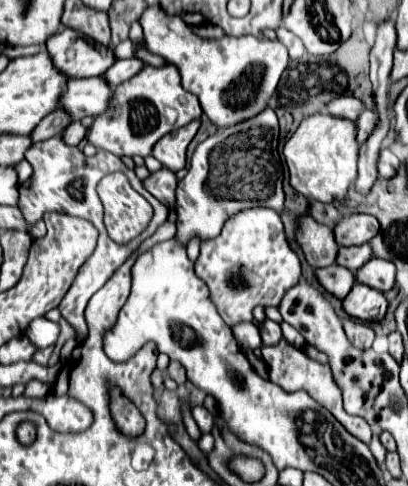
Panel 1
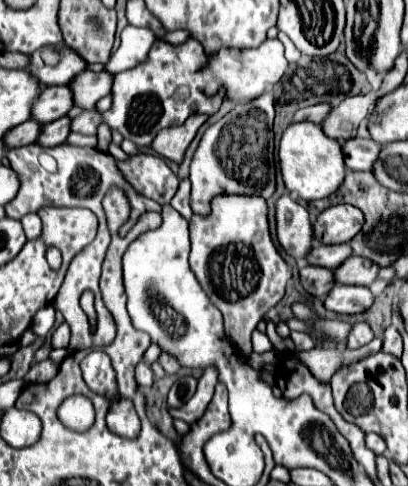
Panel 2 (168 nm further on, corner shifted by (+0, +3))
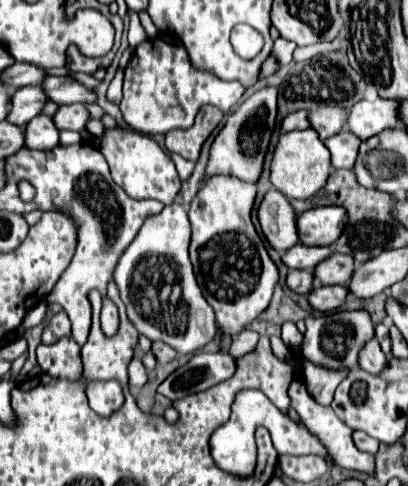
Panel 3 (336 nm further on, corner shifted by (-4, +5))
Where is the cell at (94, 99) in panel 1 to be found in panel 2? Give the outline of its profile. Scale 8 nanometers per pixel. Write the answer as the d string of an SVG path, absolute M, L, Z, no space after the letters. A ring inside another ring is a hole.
M47 86L33 104L33 120L45 124L53 122L55 118L67 116L73 106L75 100L69 86Z

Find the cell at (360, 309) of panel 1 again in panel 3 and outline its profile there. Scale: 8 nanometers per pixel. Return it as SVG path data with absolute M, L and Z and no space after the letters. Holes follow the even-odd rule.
M315 286L307 296L311 308L319 312L337 310L345 302L345 298L347 298L347 288L343 286Z

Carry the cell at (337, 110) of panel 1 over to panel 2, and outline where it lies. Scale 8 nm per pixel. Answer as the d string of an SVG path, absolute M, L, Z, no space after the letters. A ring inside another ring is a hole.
M317 104L317 106L311 106L311 108L303 108L295 114L295 122L299 120L313 120L317 124L323 122L323 118L327 118L327 112L331 112L331 106L329 104Z

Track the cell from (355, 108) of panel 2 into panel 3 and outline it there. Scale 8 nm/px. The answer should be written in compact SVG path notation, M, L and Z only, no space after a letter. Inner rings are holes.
M323 106L323 108L317 108L317 110L309 112L307 120L309 120L311 128L319 134L319 138L325 140L325 138L335 136L343 128L343 124L347 120L347 112L341 110L341 108Z

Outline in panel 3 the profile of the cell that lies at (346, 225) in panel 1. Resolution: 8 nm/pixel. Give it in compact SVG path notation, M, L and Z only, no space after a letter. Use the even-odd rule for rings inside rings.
M339 206L311 208L297 216L299 242L305 246L331 246L347 224L347 212Z

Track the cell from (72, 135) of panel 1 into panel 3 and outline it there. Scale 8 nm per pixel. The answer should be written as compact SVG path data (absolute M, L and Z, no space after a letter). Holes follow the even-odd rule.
M45 114L35 116L23 130L25 134L25 148L33 150L51 150L59 144L59 130L55 128L53 120Z

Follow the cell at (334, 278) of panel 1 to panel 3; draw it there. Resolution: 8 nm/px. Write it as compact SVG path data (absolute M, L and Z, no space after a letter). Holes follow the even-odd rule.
M289 270L285 284L289 290L307 296L311 292L311 284L313 284L313 272L305 272L305 270Z

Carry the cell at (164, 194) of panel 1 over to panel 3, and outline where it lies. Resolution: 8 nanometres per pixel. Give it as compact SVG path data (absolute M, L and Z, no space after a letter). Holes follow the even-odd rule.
M115 126L115 128L105 128L103 136L95 138L95 146L105 156L115 184L121 186L131 198L135 200L153 198L163 204L171 204L179 194L181 180L177 176L175 164L153 138L139 134L127 126Z

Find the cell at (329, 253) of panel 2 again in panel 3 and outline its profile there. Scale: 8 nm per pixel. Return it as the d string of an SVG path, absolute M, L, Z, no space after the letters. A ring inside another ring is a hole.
M295 244L293 248L289 248L283 256L281 262L287 268L297 268L297 270L313 270L323 258L327 258L331 254L329 248L319 248L319 246L303 246L303 244Z

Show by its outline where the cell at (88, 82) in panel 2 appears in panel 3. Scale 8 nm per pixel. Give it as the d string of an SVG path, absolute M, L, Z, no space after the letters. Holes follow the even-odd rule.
M49 76L41 84L45 96L53 100L55 104L73 104L73 102L95 102L97 96L93 90L87 90L79 82L75 82L69 76Z

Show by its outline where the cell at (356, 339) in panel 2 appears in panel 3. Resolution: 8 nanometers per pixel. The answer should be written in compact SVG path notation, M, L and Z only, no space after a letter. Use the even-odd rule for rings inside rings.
M375 338L371 342L367 342L365 348L361 350L361 354L359 354L359 366L365 372L371 372L373 376L379 374L379 372L383 372L383 368L387 366L387 356L381 352L379 342Z

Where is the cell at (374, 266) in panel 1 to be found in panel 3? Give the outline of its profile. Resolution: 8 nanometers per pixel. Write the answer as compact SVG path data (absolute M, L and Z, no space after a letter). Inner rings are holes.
M333 252L329 258L319 262L319 266L315 266L313 276L319 284L341 284L343 286L349 282L353 268L355 268L355 264L353 264L351 256Z

